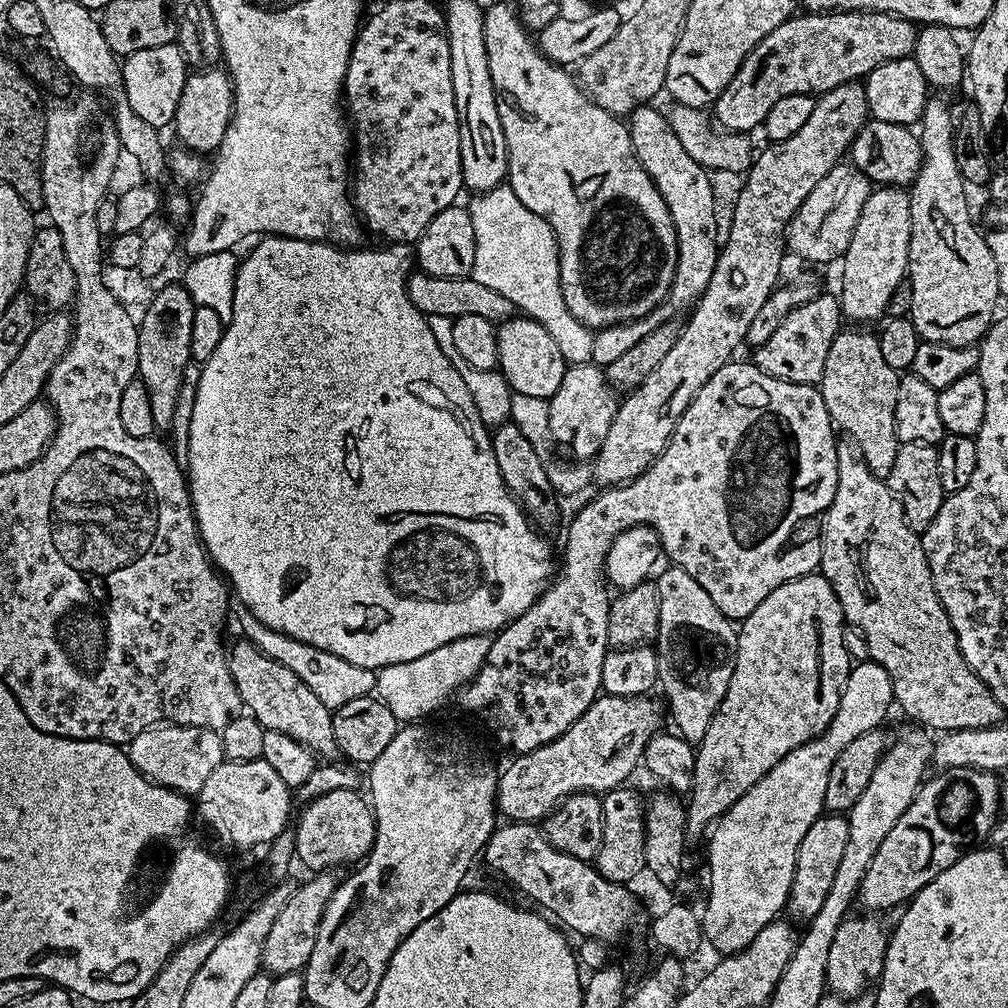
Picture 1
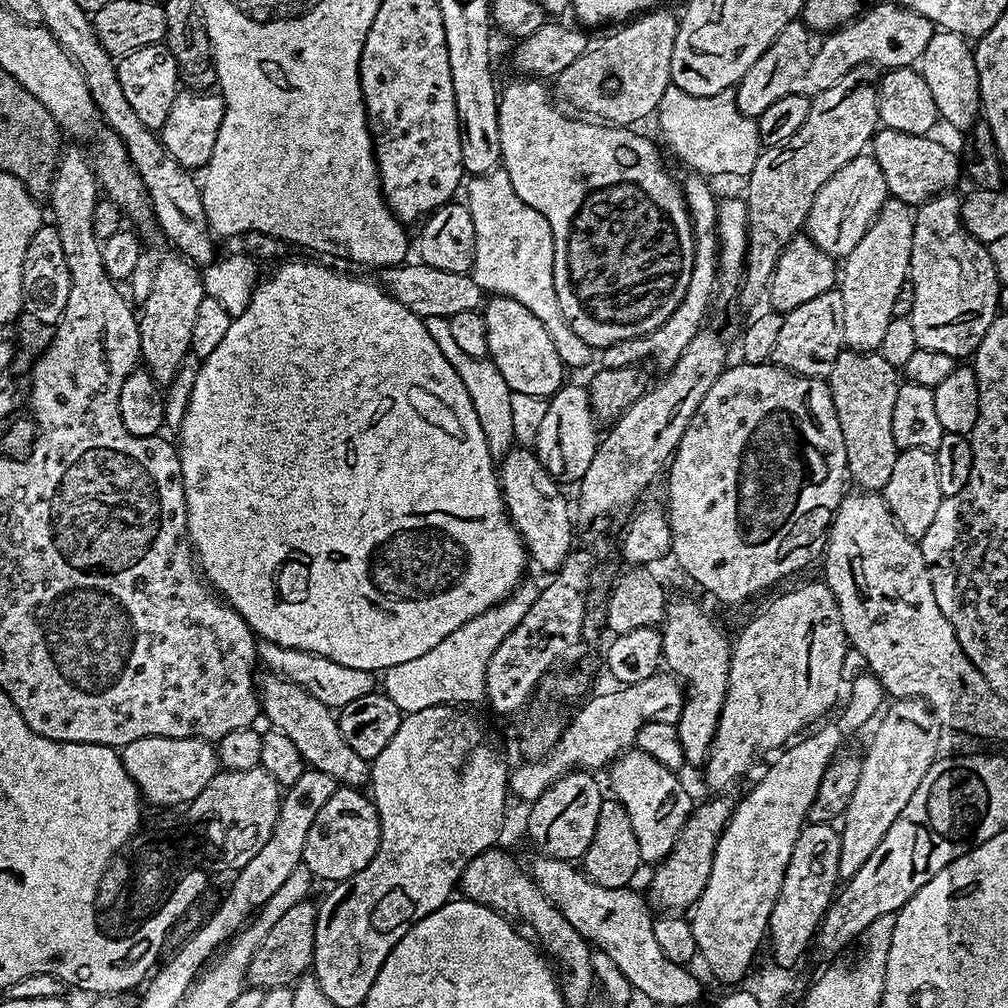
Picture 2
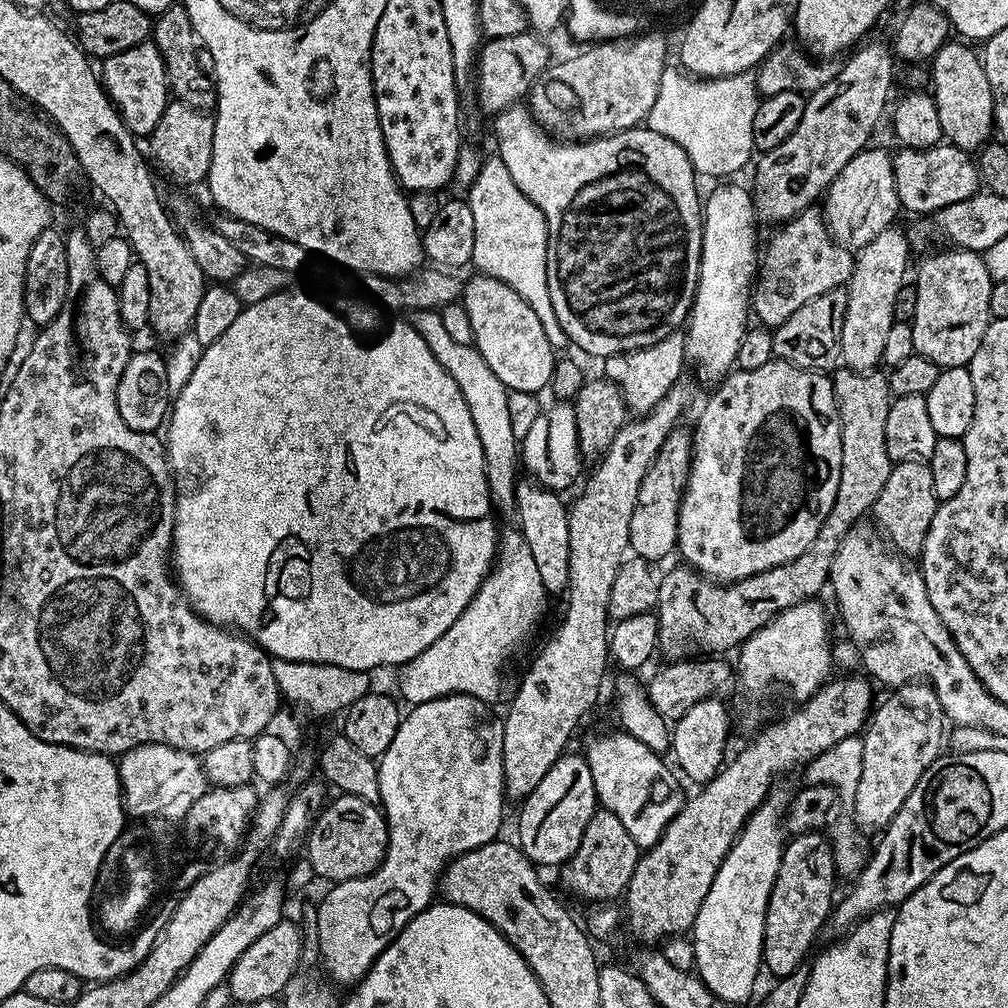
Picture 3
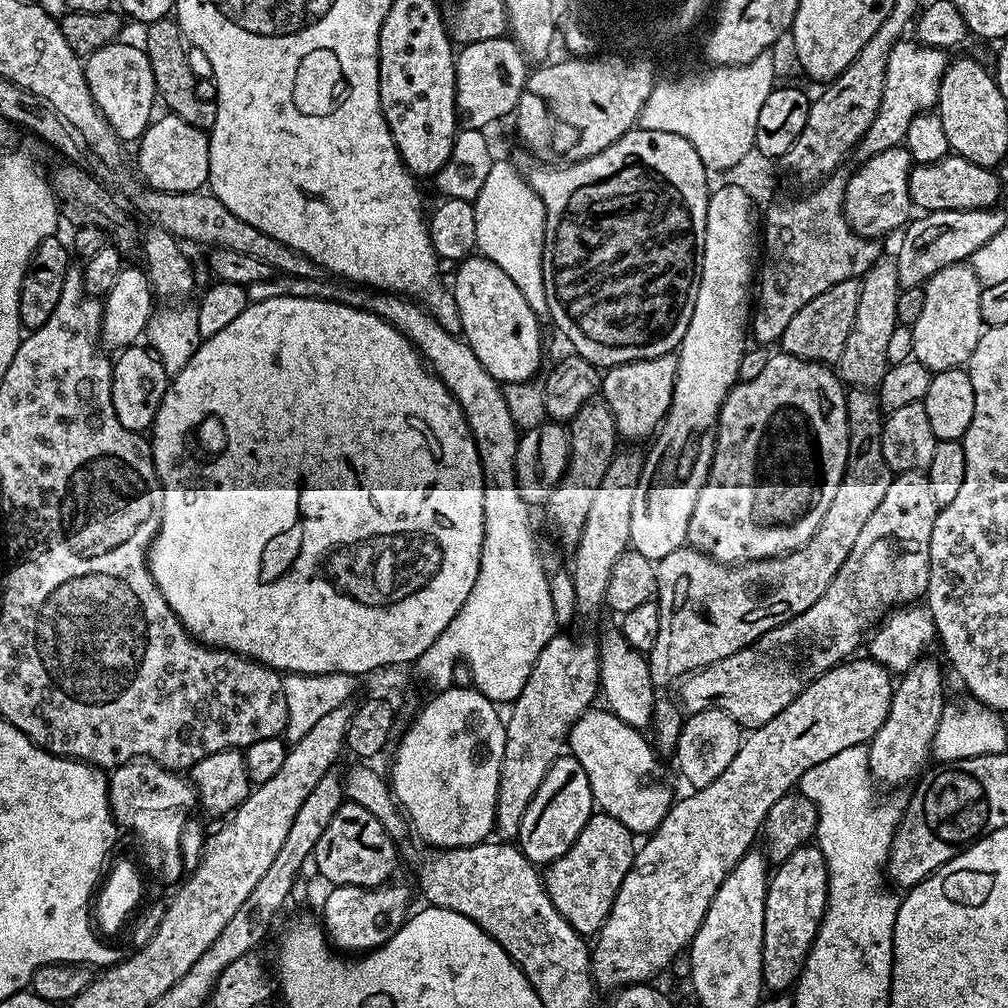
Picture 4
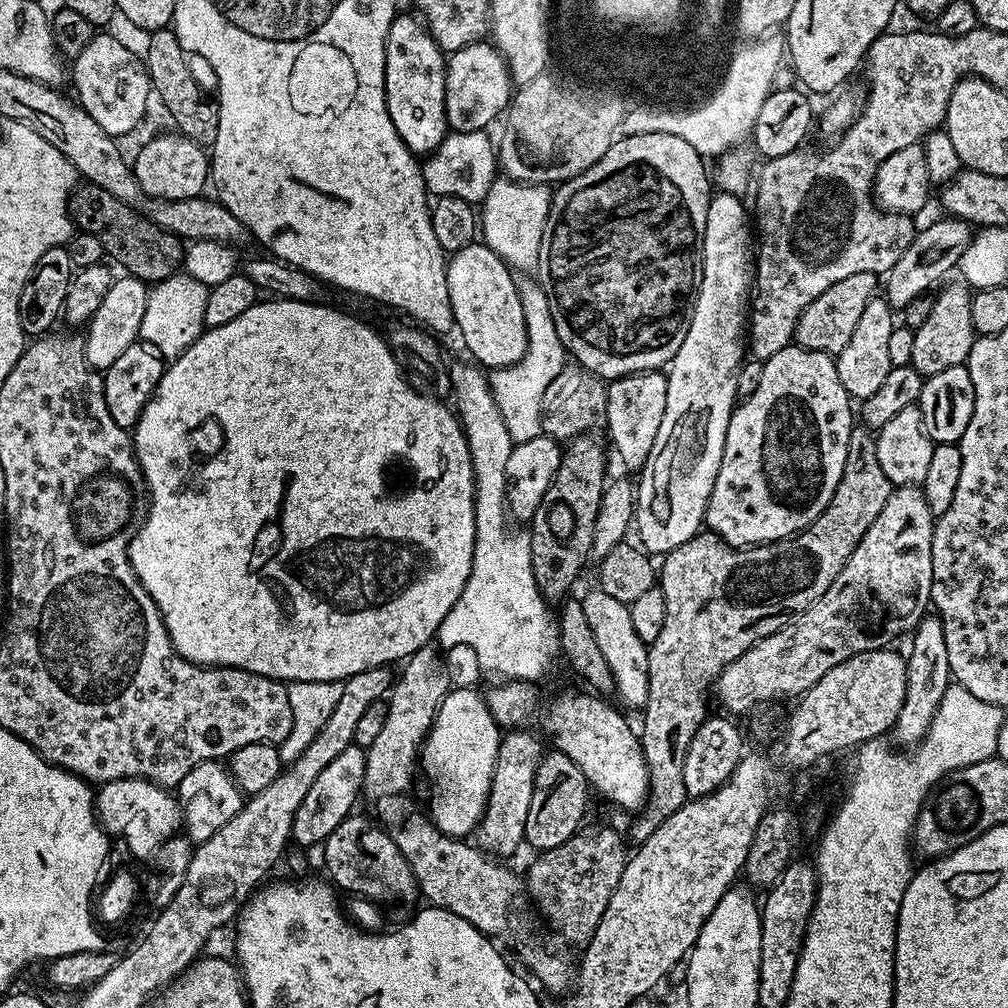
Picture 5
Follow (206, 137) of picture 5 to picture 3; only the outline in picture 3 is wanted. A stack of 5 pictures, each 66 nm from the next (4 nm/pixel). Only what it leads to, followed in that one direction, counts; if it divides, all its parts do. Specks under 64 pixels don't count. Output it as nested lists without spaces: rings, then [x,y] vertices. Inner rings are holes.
[[[173,2],[165,12],[155,17],[150,40],[162,54],[169,93],[186,106],[196,108],[200,112],[211,113],[216,106],[216,85],[206,68],[206,73],[204,73],[204,68],[200,65],[199,58],[196,57],[198,37],[190,22],[190,14],[184,8],[183,3]]]

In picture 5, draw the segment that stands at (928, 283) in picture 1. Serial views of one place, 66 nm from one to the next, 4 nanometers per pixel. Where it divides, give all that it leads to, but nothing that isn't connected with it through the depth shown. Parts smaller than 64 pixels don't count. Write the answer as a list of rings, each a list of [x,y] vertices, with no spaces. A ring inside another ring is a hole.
[[[955,283],[949,288],[941,287],[935,293],[930,315],[926,317],[926,322],[922,322],[920,328],[915,329],[916,337],[914,338],[914,354],[911,365],[913,368],[917,368],[920,375],[925,378],[938,374],[942,370],[950,370],[950,366],[964,364],[970,354],[970,346],[974,339],[970,316],[972,292],[967,284]]]

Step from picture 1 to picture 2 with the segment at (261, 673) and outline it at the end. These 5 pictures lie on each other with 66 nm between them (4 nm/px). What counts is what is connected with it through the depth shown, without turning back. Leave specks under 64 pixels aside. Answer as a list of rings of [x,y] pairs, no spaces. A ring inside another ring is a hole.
[[[264,674],[258,680],[260,711],[263,719],[268,719],[275,731],[286,734],[294,746],[298,746],[298,754],[302,754],[305,765],[322,770],[322,774],[330,774],[337,785],[345,788],[363,789],[371,781],[372,765],[359,757],[350,748],[346,738],[339,729],[337,713],[327,708],[318,698],[314,698],[302,686],[290,682],[275,674]]]

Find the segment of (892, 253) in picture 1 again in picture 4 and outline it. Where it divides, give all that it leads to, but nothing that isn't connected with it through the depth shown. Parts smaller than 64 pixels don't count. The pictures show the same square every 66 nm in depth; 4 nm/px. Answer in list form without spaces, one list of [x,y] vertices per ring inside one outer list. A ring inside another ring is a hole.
[[[891,259],[877,260],[872,269],[864,273],[860,280],[858,314],[854,314],[850,338],[846,338],[846,346],[838,361],[838,375],[845,385],[852,388],[879,389],[889,366],[886,345],[890,343],[890,334],[894,334],[897,326],[896,311],[901,291],[898,270]]]

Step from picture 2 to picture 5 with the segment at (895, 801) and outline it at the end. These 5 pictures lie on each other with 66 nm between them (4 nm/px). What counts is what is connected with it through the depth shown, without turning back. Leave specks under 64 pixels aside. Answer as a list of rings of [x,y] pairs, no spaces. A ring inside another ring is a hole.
[[[935,614],[925,615],[911,633],[912,649],[906,652],[908,670],[906,672],[906,698],[902,702],[902,710],[898,710],[898,718],[894,729],[894,737],[900,744],[915,746],[924,739],[930,722],[942,702],[942,694],[946,694],[952,680],[950,658],[946,654],[946,634],[944,623]]]

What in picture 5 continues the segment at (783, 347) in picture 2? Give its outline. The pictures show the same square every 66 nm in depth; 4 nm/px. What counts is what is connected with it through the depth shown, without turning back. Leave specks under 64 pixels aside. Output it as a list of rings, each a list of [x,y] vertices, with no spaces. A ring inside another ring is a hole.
[[[877,273],[850,274],[850,278],[842,278],[842,282],[834,282],[830,290],[818,294],[806,310],[796,319],[795,343],[806,350],[825,352],[835,357],[844,349],[846,342],[854,335],[858,327],[858,318],[862,318],[862,310],[866,310],[866,302],[870,302],[878,292]]]

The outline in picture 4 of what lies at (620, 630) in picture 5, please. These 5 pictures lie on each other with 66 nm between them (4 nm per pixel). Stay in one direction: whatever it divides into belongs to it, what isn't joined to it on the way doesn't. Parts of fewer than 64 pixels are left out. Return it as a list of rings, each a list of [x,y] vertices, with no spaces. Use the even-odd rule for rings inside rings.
[[[612,626],[598,636],[600,650],[600,692],[609,712],[614,713],[624,723],[636,729],[647,729],[652,723],[652,715],[658,699],[657,689],[650,678],[648,661],[641,653],[626,642],[619,627]]]

